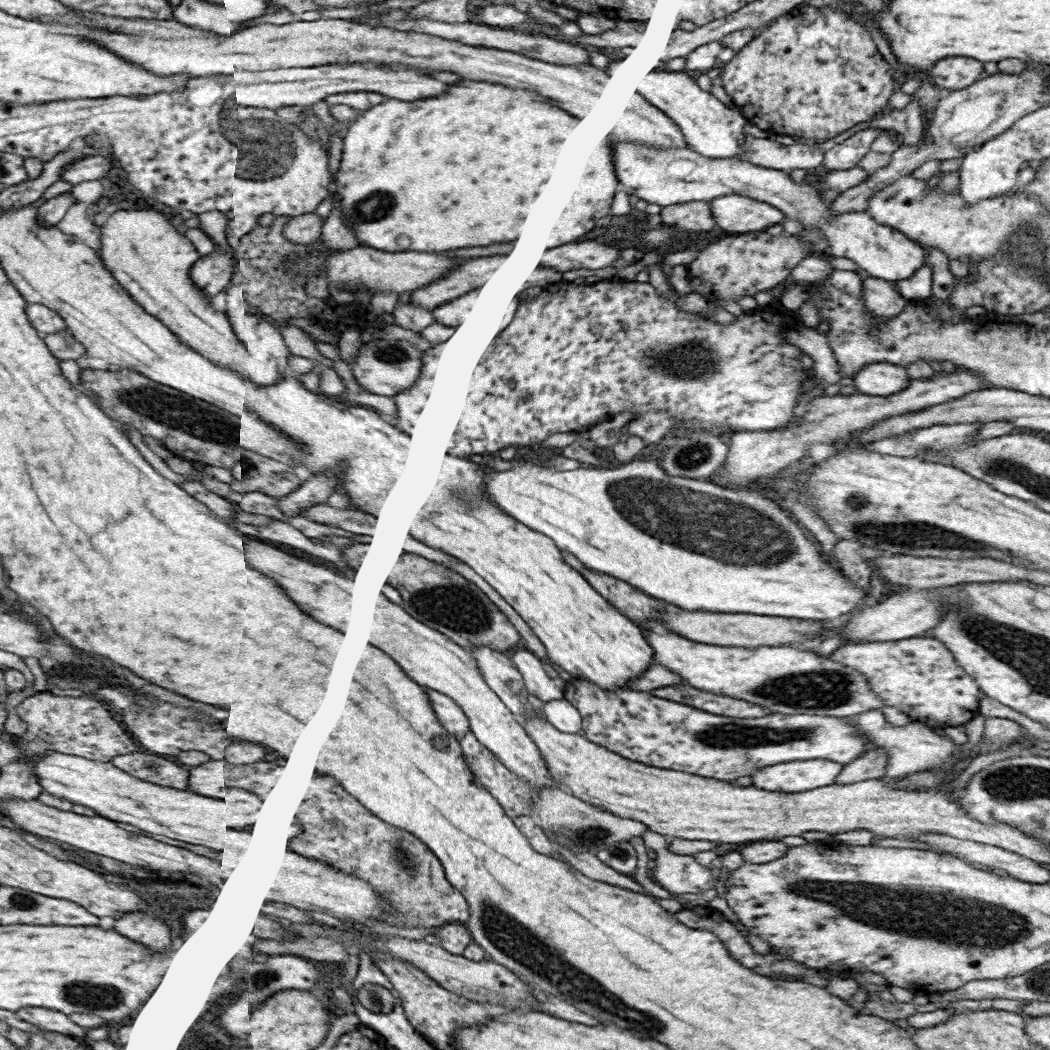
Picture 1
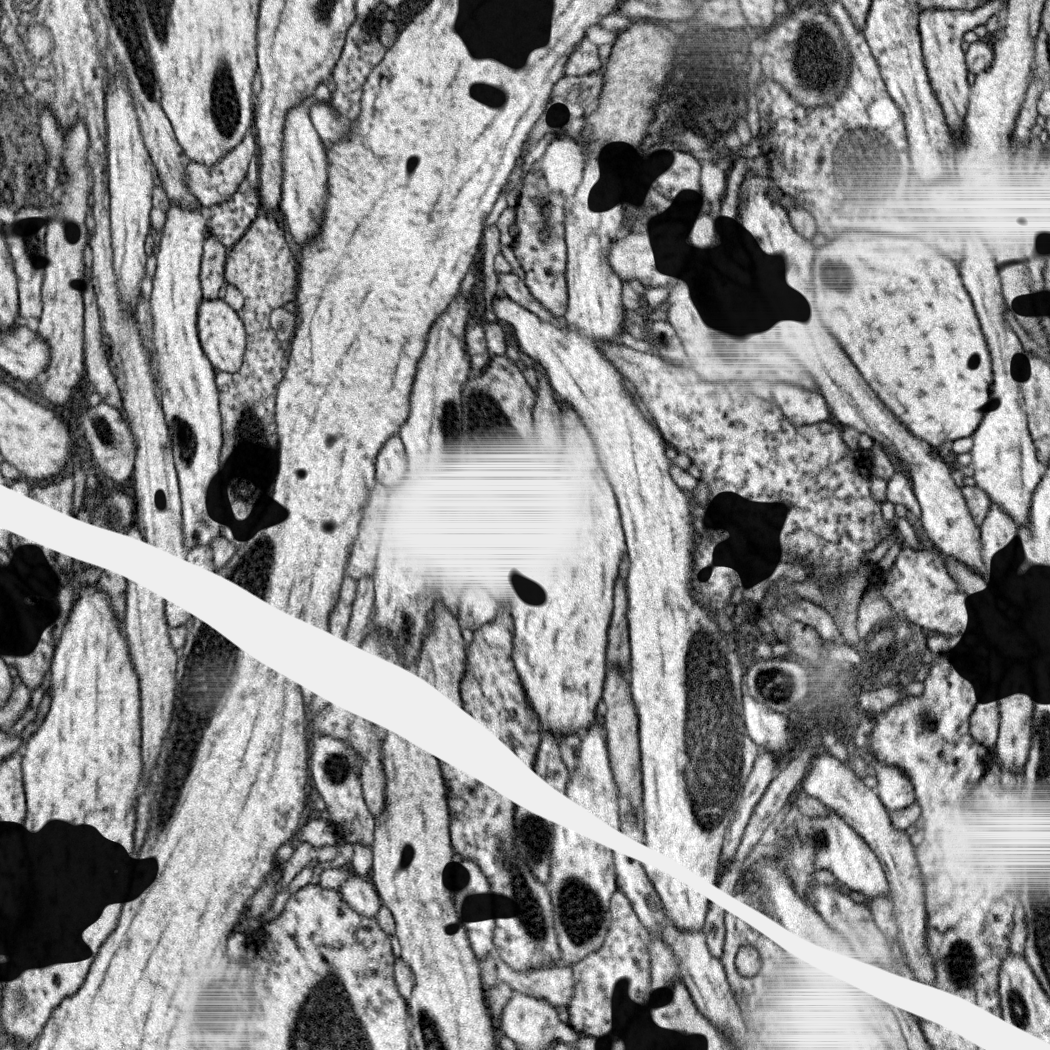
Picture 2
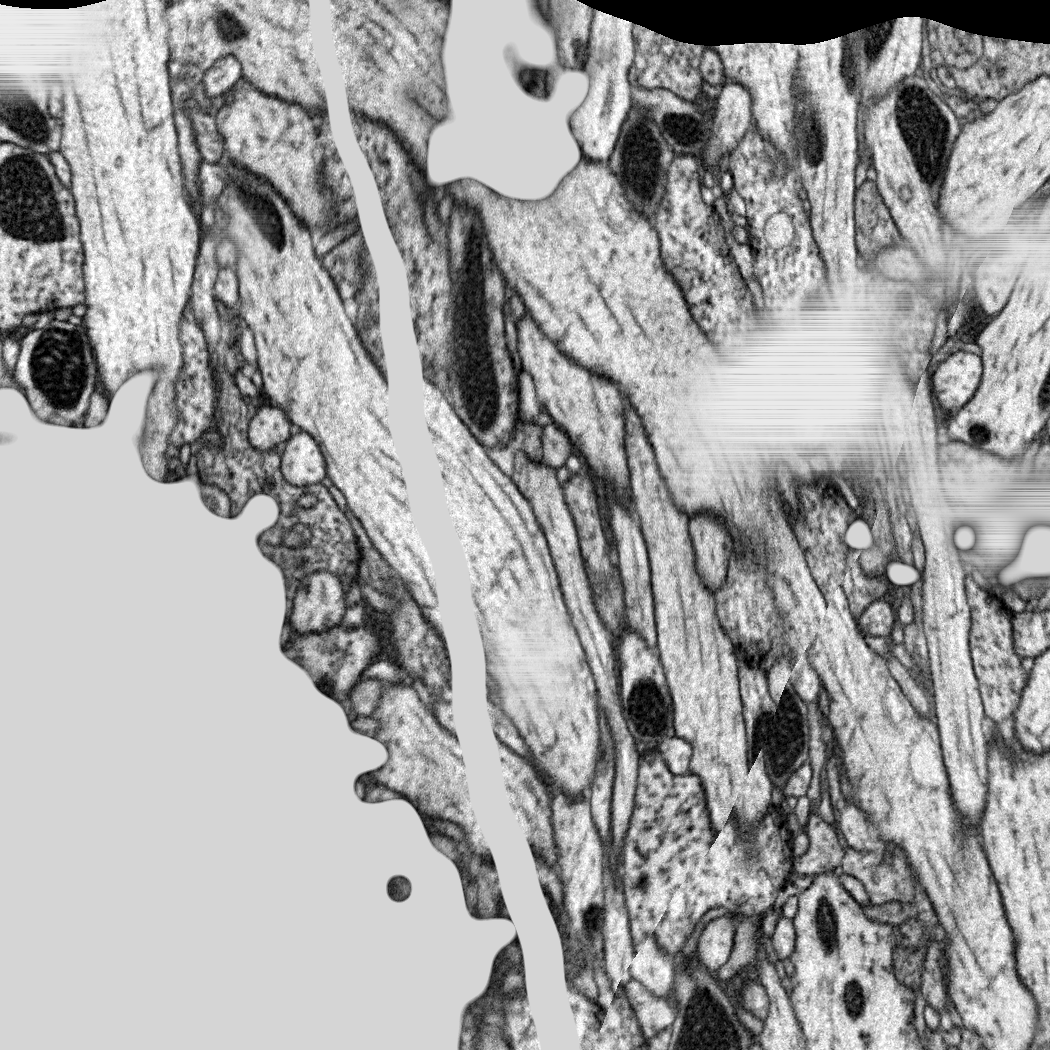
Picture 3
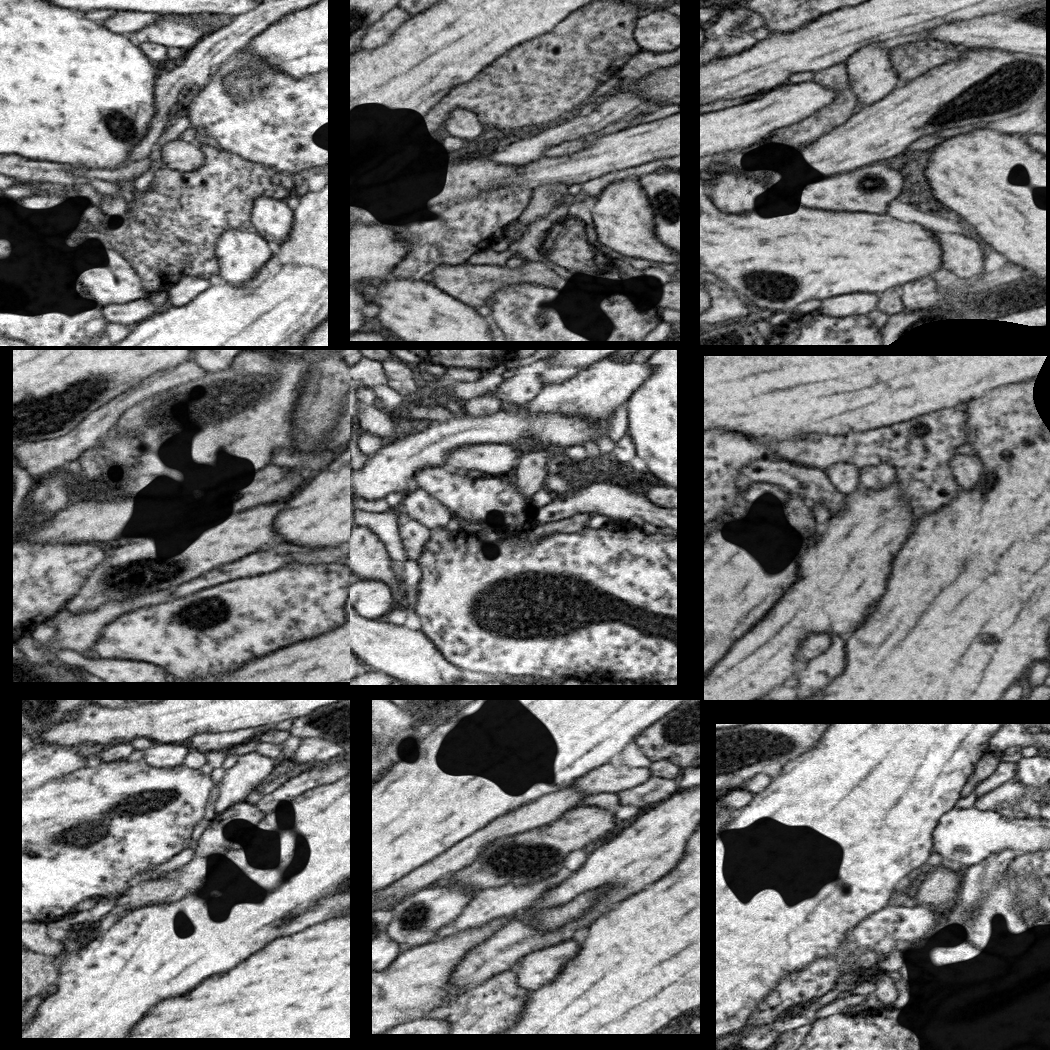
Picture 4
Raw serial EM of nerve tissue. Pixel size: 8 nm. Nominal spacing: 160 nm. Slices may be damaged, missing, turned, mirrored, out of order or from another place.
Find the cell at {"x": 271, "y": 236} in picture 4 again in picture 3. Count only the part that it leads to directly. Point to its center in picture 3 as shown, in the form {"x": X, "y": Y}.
{"x": 269, "y": 427}

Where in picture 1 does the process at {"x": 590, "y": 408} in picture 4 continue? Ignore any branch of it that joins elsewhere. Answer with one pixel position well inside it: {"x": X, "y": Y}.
{"x": 585, "y": 91}

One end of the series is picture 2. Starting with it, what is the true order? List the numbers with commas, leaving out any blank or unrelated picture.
2, 1, 4, 3

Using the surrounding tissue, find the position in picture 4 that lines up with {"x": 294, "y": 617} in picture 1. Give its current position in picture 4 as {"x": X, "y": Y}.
{"x": 651, "y": 883}

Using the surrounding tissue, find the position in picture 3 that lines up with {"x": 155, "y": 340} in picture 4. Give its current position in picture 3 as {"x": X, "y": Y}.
{"x": 394, "y": 550}

